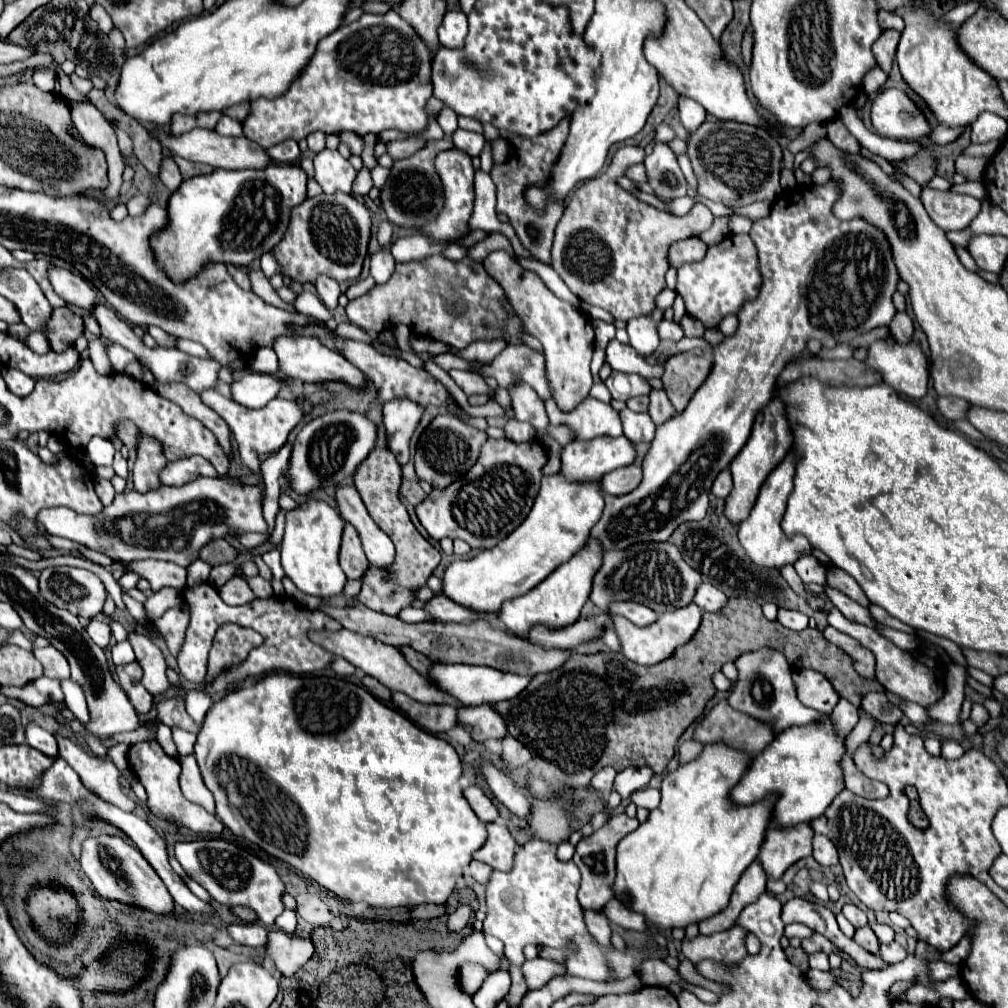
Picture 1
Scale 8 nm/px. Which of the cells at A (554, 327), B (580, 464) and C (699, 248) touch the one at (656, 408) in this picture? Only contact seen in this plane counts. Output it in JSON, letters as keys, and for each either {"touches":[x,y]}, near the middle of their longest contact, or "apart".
{"A":"apart","B":"apart","C":"apart"}

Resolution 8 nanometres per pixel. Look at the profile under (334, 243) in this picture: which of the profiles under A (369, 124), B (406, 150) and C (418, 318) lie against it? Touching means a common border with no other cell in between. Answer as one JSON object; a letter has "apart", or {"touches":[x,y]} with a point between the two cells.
{"A":"apart","B":"apart","C":"apart"}

